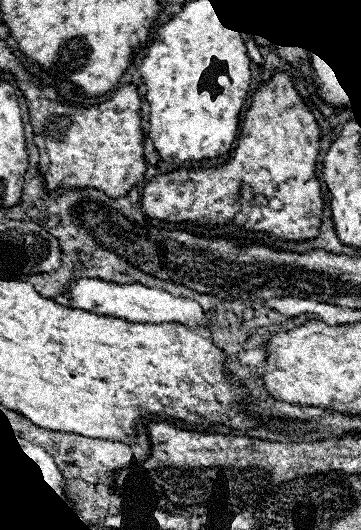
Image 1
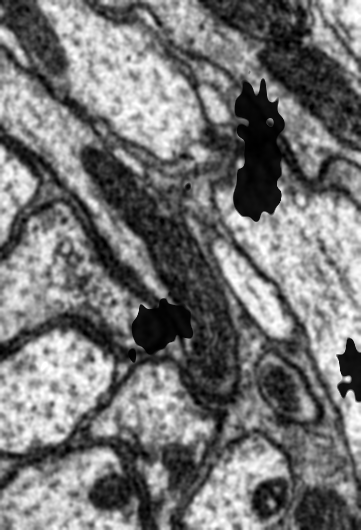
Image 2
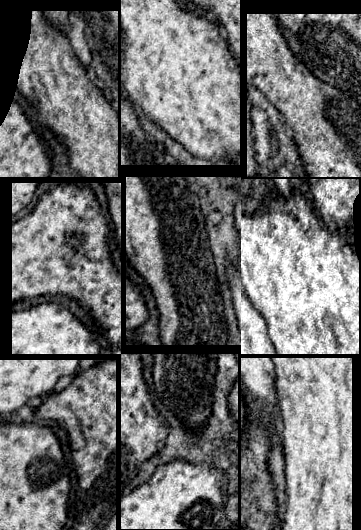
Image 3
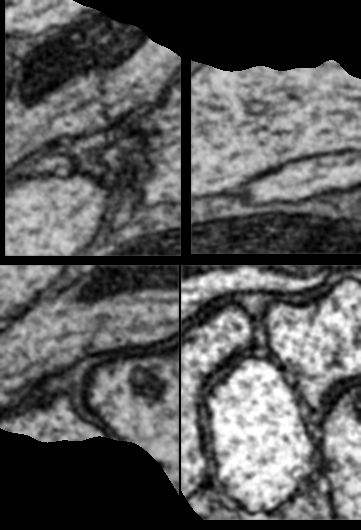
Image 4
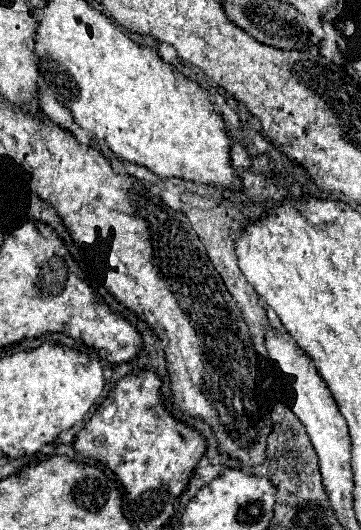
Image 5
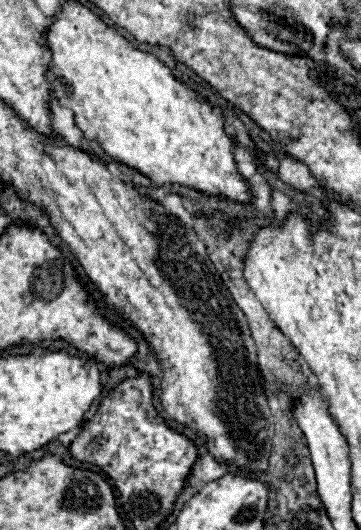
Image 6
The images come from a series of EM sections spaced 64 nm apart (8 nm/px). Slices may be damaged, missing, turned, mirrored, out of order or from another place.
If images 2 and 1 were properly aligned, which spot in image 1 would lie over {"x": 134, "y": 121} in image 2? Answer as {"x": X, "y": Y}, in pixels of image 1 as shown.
{"x": 312, "y": 339}

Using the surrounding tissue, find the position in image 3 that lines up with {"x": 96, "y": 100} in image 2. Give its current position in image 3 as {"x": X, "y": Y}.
{"x": 139, "y": 72}

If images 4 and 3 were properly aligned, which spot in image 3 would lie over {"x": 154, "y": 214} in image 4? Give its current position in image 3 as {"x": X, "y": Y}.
{"x": 226, "y": 223}

